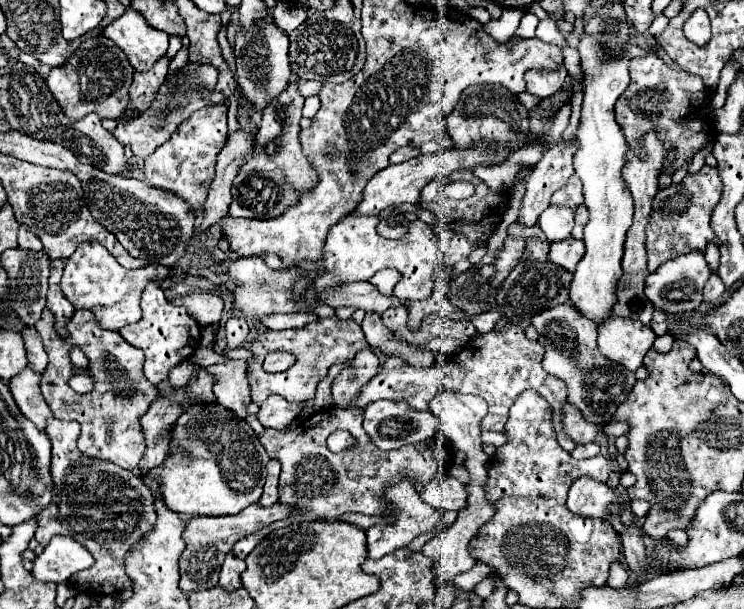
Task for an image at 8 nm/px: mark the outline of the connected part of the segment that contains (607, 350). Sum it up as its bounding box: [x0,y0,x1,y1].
[598,316,656,372]

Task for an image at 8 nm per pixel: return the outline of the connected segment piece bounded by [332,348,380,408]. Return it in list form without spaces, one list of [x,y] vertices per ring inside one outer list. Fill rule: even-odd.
[[[360,350],[350,366],[346,366],[332,382],[334,404],[340,408],[348,408],[350,400],[354,400],[358,390],[378,372],[378,366],[380,358],[374,354],[374,350]]]

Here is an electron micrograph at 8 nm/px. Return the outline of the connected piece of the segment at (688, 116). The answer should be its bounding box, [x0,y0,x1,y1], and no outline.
[616,54,714,174]

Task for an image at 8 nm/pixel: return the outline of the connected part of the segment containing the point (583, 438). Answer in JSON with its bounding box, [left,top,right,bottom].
[564,404,600,444]

